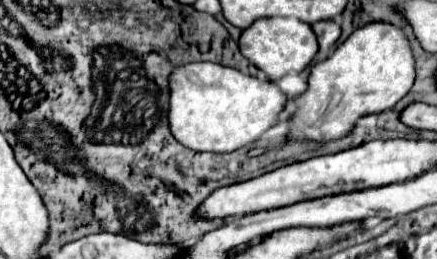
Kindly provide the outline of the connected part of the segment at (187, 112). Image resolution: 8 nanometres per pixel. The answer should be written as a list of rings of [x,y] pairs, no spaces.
[[[189,62],[169,76],[169,128],[177,142],[195,152],[233,152],[255,142],[269,130],[287,96],[267,80],[257,80],[235,68],[213,62]]]

